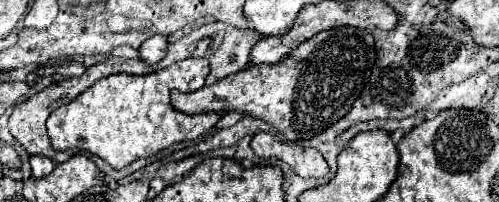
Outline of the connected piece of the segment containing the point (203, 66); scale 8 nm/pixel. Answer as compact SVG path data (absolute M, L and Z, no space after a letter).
M184 59L168 69L160 69L152 75L110 75L74 101L58 107L48 117L48 137L56 151L64 149L82 149L90 155L96 155L108 161L114 169L122 169L140 157L156 155L158 151L180 143L192 141L208 133L214 123L220 119L219 113L200 113L184 115L170 105L170 91L196 91L204 85L206 75L210 73L208 61L204 59Z

